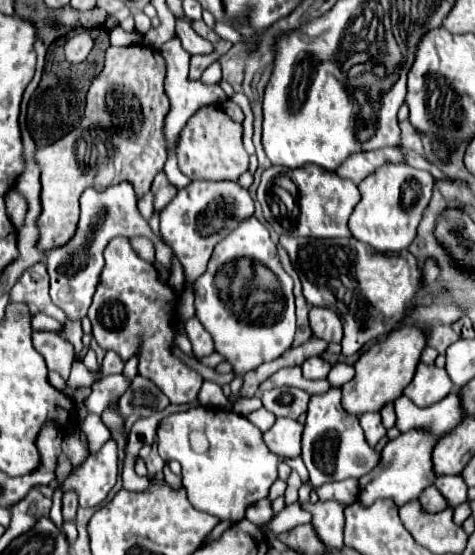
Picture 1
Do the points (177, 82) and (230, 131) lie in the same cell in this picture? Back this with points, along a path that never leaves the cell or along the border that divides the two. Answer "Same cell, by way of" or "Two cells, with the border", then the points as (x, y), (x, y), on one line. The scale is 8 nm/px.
Two cells, with the border (178, 142), (179, 134), (187, 125), (187, 122), (195, 115), (195, 112), (211, 104), (223, 106)

